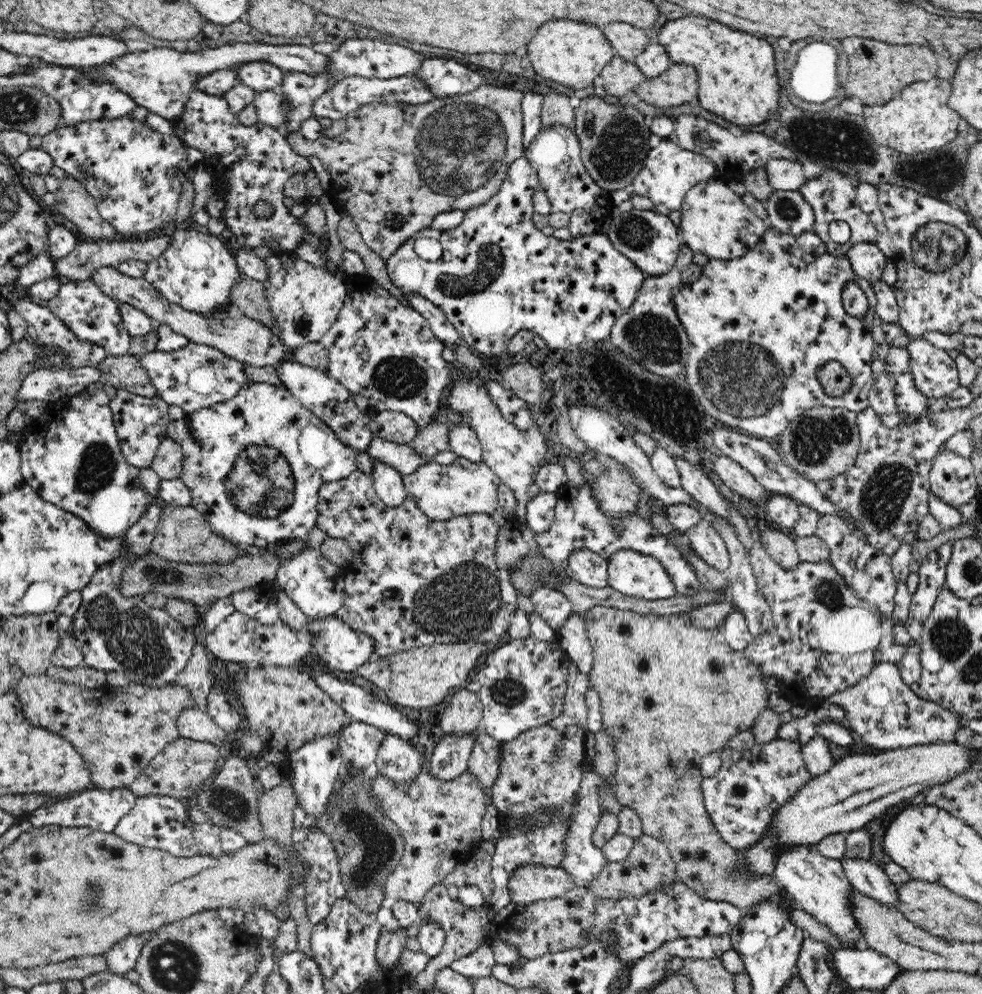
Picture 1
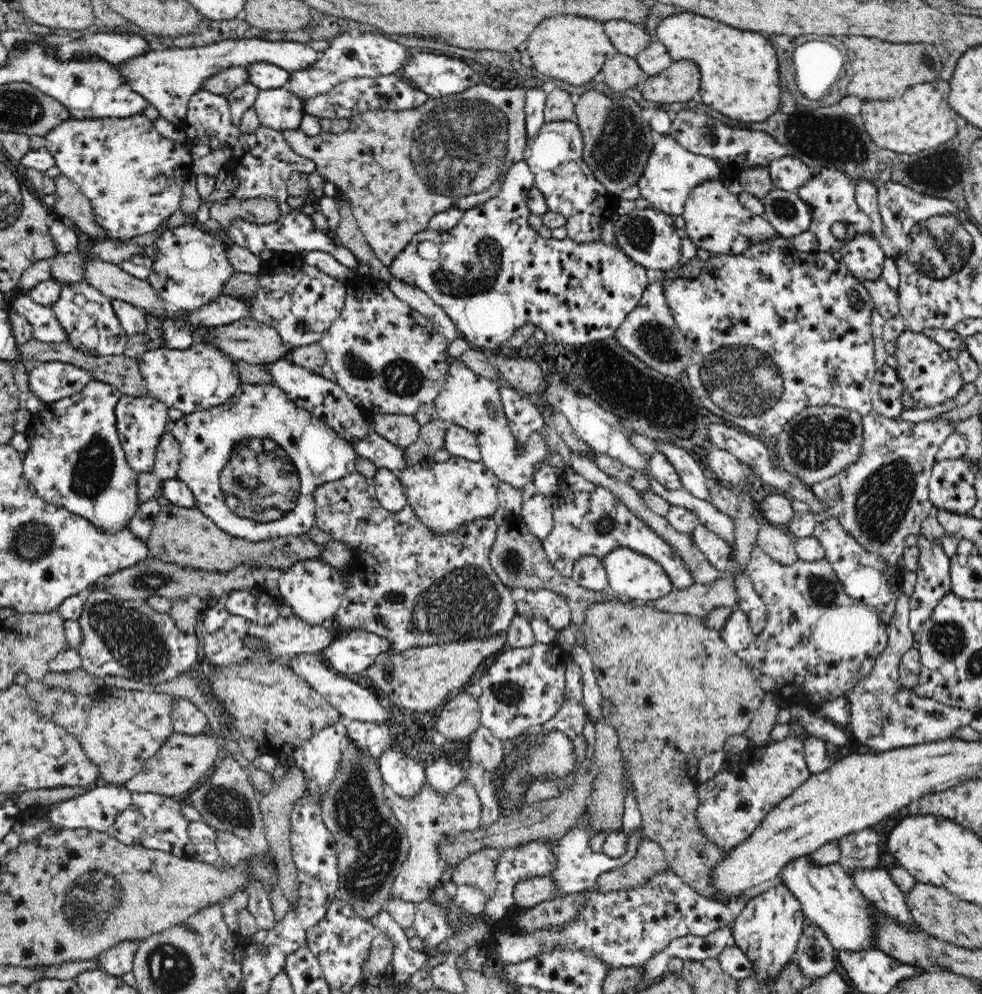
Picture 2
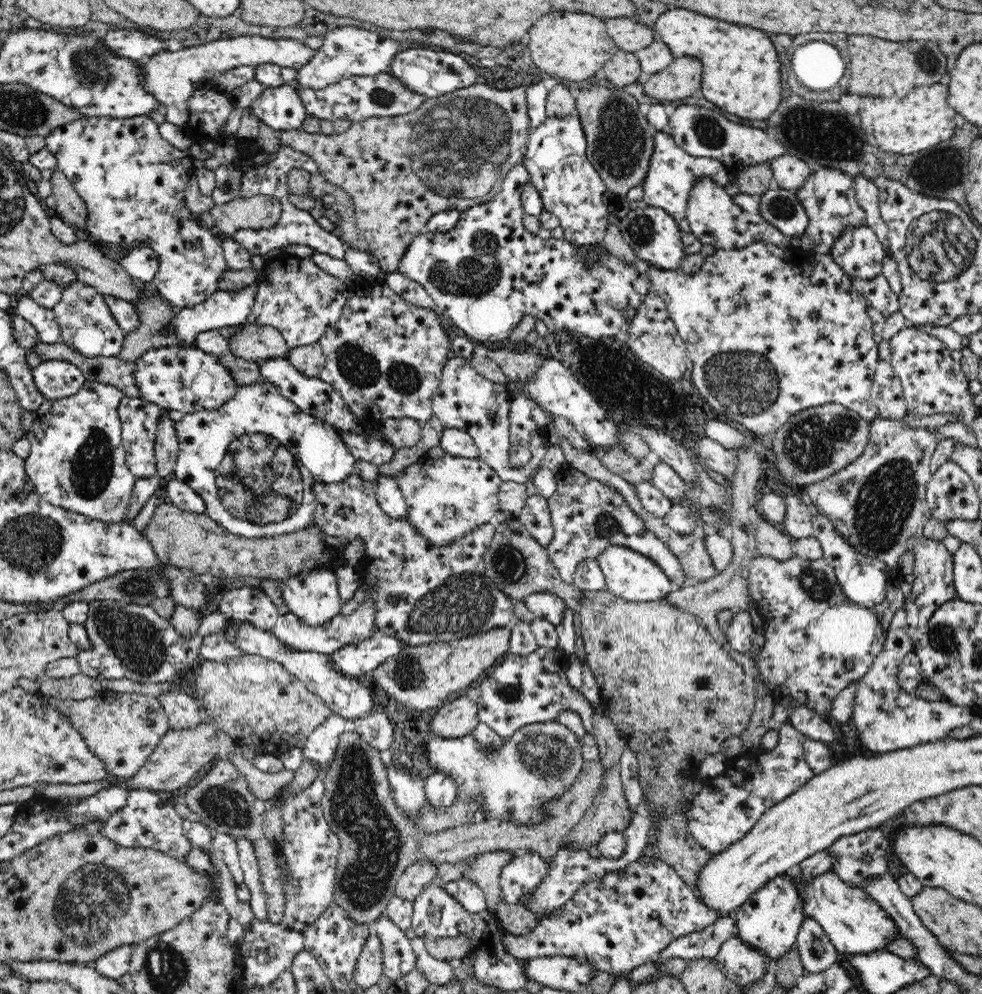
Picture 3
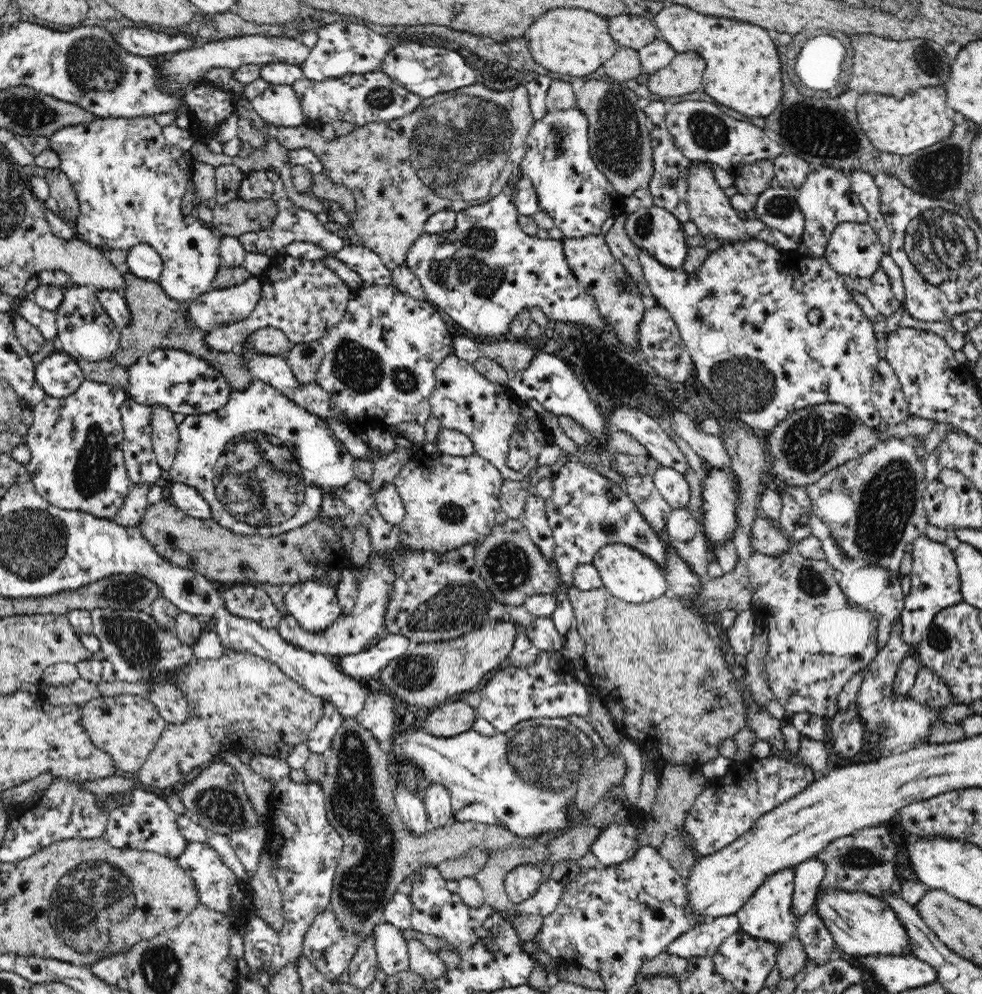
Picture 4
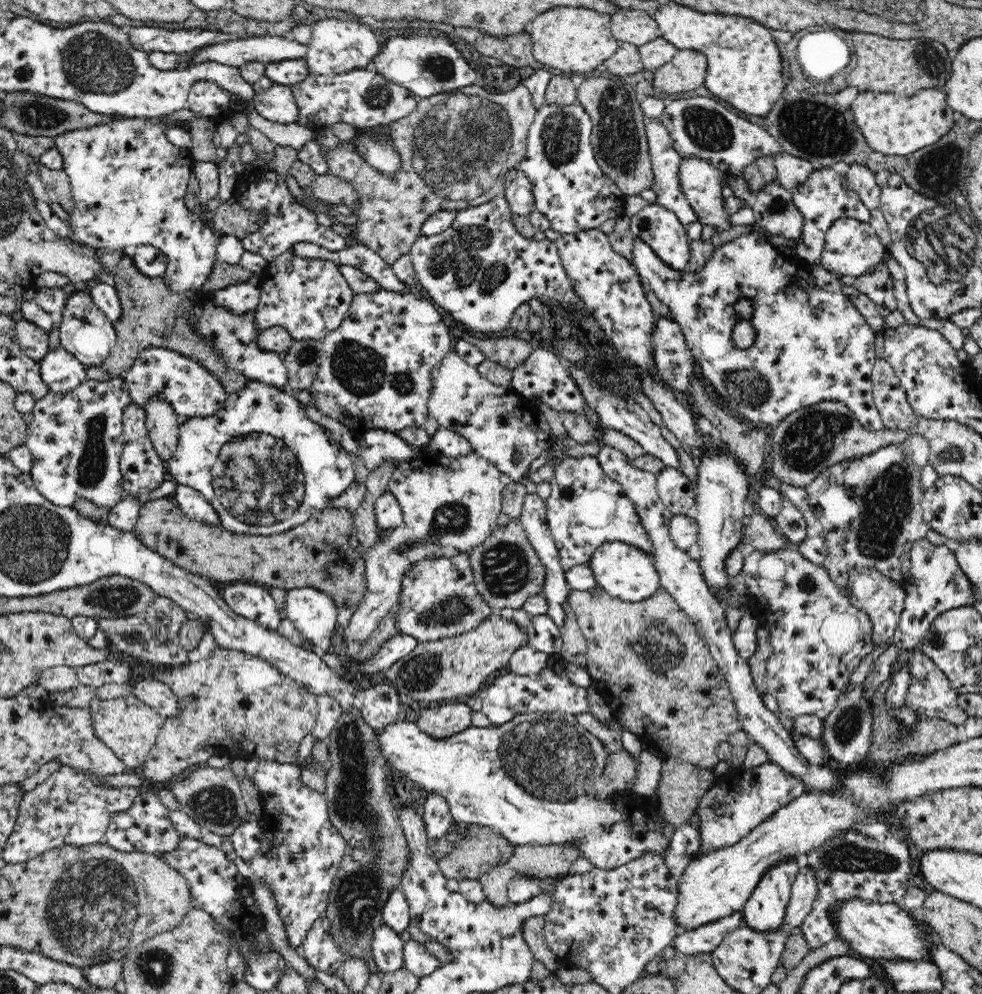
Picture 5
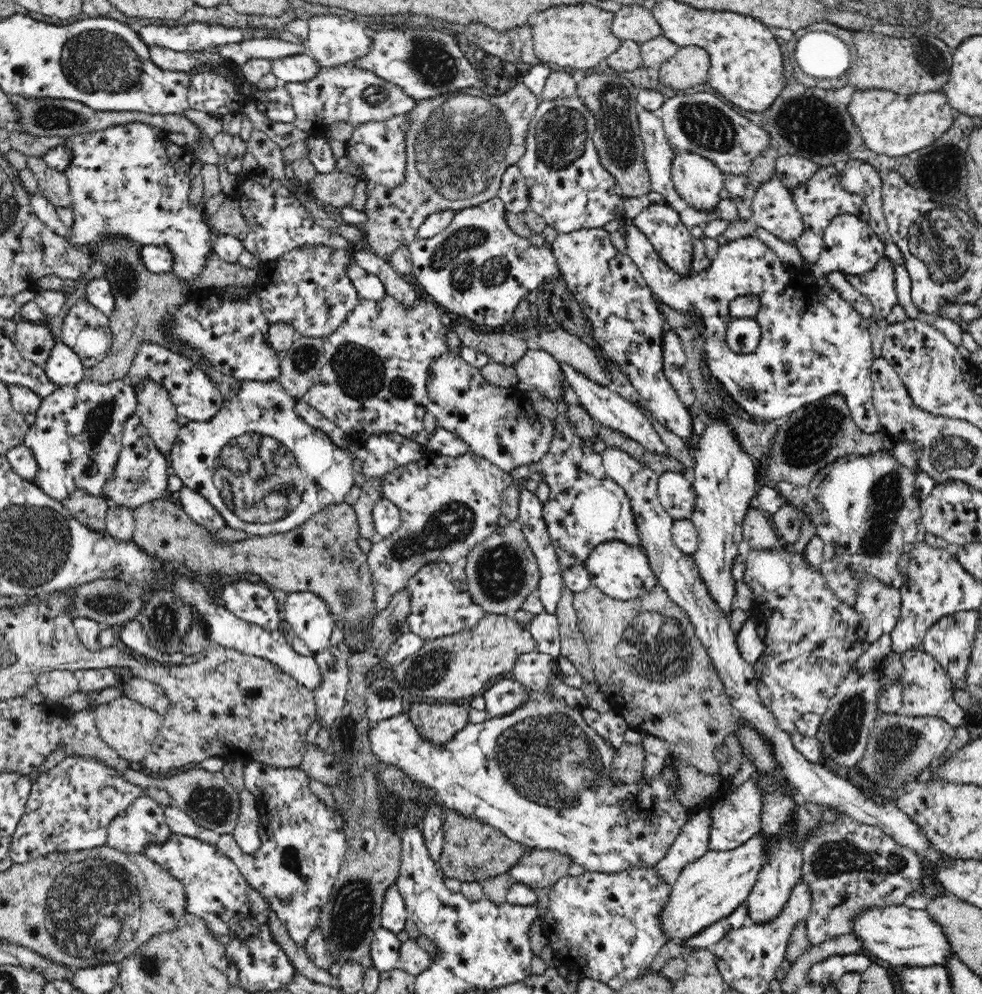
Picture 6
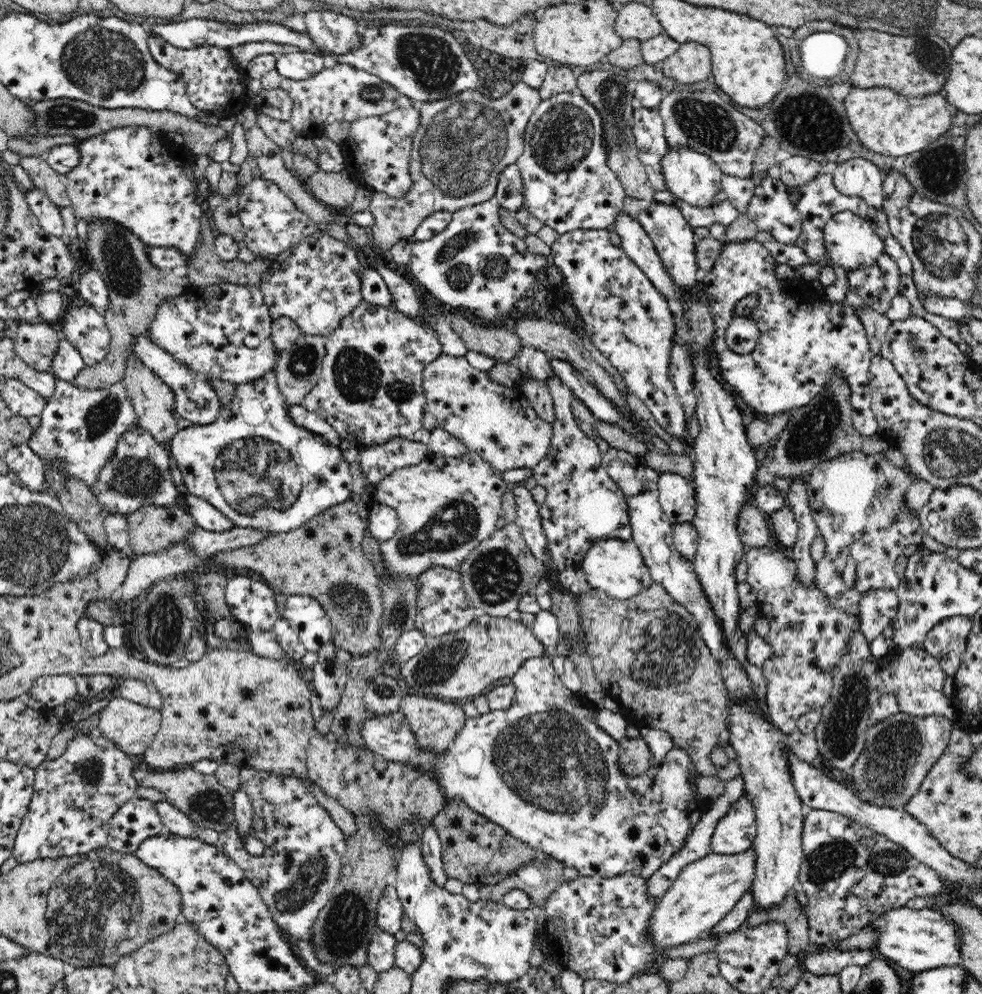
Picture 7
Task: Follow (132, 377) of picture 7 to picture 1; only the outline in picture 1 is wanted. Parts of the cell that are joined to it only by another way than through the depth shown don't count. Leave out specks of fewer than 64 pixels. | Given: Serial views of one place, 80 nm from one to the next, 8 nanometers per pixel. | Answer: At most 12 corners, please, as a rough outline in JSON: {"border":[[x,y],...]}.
{"border":[[162,441],[152,468],[161,480],[180,479],[183,450]]}

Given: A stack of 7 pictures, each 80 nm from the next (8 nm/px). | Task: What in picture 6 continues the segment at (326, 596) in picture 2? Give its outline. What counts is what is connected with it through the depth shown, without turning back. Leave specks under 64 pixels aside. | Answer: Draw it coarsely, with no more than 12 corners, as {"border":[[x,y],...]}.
{"border":[[312,590],[287,593],[284,622],[314,654],[336,618]]}

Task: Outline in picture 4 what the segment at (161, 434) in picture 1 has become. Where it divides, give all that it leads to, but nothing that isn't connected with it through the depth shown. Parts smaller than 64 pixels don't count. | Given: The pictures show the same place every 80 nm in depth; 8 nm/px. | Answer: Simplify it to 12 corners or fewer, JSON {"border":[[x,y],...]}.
{"border":[[122,402],[123,455],[133,485],[165,474],[153,451],[153,407]]}

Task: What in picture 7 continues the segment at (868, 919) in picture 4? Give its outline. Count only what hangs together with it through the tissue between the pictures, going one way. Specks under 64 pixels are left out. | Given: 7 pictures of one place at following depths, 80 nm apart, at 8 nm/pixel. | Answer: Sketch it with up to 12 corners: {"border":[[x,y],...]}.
{"border":[[930,908],[866,927],[875,955],[920,972],[962,964],[956,927]]}

